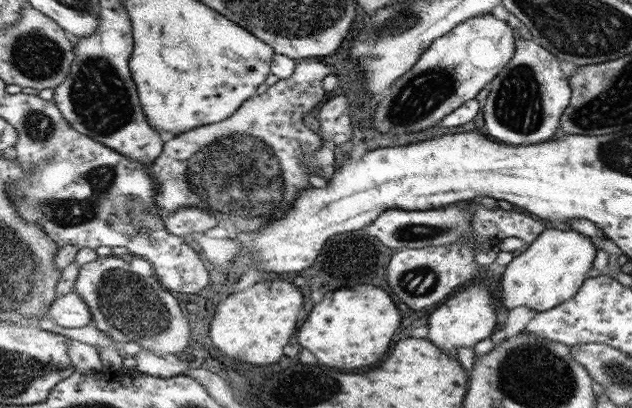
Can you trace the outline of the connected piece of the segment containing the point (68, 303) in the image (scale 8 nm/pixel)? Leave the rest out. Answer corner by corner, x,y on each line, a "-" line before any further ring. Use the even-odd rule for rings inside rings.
75,292
56,298
56,302
48,308
48,317
62,328
82,328
92,322
88,306

